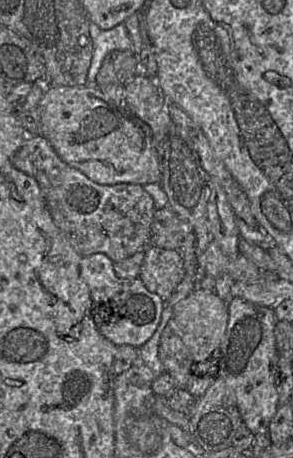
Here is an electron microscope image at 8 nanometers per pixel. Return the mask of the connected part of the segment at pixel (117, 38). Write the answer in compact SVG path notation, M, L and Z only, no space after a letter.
M90 22L89 33L94 50L87 73L87 83L94 83L105 55L113 50L132 51L132 41L124 24L118 24L111 29L101 29Z

